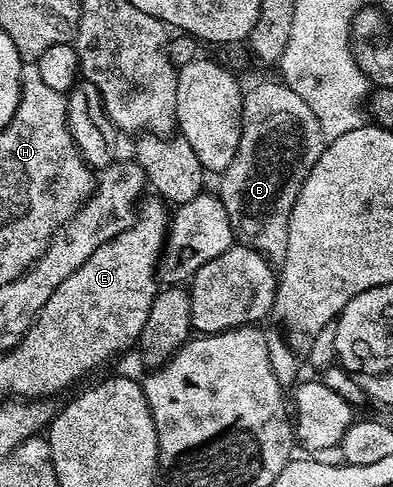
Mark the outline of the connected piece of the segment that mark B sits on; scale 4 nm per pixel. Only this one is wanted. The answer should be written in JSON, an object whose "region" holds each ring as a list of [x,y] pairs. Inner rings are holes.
{"region":[[[281,80],[266,81],[263,85],[254,85],[251,89],[245,90],[242,98],[242,134],[240,135],[240,145],[236,151],[236,155],[232,159],[232,163],[226,170],[220,174],[222,181],[216,188],[217,196],[221,197],[224,207],[228,211],[228,219],[232,223],[237,240],[241,244],[248,246],[250,249],[255,249],[261,253],[267,261],[271,263],[281,262],[288,251],[288,219],[292,215],[292,207],[296,203],[296,195],[300,195],[300,187],[304,187],[304,179],[308,179],[308,175],[312,171],[312,167],[316,163],[316,159],[320,159],[324,148],[324,138],[320,131],[319,114],[312,111],[312,107],[308,107],[308,103],[304,103],[304,99],[300,99],[300,95],[296,95],[296,91],[292,91]]]}

